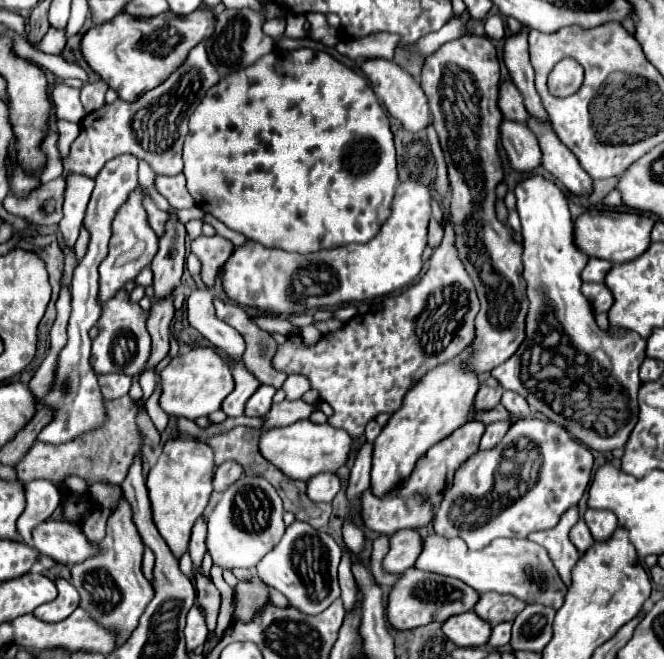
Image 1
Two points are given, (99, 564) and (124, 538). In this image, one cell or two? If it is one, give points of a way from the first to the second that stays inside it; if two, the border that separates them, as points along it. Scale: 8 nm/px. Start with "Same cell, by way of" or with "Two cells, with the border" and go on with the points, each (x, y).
Same cell, by way of (116, 567)

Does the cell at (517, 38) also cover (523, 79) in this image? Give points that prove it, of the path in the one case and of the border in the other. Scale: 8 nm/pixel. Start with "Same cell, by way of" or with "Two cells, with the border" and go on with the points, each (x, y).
Same cell, by way of (521, 78)

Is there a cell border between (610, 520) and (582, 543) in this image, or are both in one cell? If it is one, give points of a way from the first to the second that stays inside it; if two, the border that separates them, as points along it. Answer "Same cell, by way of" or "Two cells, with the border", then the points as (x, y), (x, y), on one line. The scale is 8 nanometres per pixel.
Two cells, with the border (583, 519), (586, 522), (586, 525), (588, 525), (590, 533), (592, 534), (592, 537), (594, 538), (595, 542)

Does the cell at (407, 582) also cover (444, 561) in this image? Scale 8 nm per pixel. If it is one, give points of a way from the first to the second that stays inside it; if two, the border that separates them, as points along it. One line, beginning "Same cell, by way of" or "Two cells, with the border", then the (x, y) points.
Two cells, with the border (415, 566), (430, 573), (460, 579), (460, 581), (463, 581), (481, 594)

